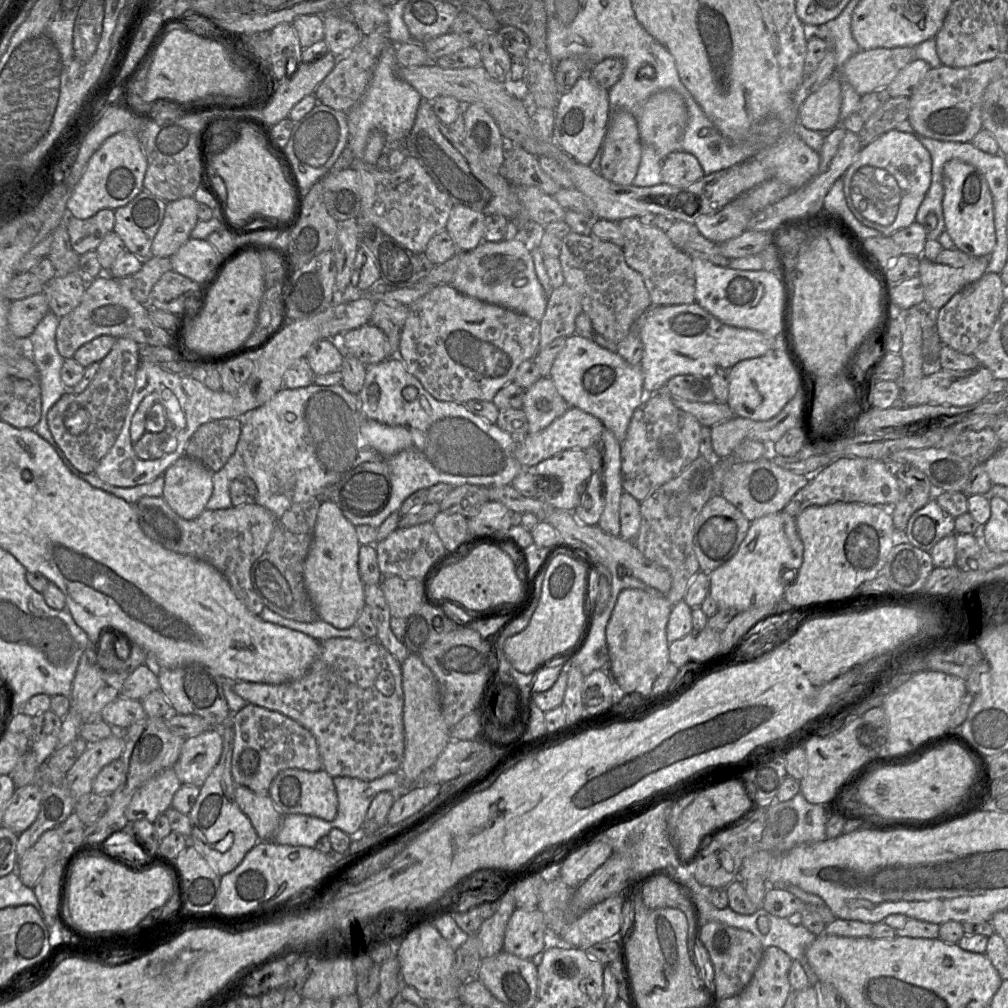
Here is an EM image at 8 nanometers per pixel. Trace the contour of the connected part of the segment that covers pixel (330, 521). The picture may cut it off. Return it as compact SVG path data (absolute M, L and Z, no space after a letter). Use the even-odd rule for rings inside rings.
M322 502L313 541L304 563L304 583L319 619L337 629L354 626L365 606L364 584L358 569L359 548L355 527L343 516L337 505Z

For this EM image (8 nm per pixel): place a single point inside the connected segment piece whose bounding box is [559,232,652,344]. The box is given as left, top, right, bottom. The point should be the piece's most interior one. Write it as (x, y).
(613, 295)

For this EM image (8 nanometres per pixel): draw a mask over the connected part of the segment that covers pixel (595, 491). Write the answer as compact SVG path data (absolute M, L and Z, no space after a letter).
M593 472L583 485L579 505L575 508L576 518L587 525L597 525L605 506L602 476Z

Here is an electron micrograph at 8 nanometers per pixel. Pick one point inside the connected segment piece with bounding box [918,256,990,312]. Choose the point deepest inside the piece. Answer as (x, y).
(941, 282)

